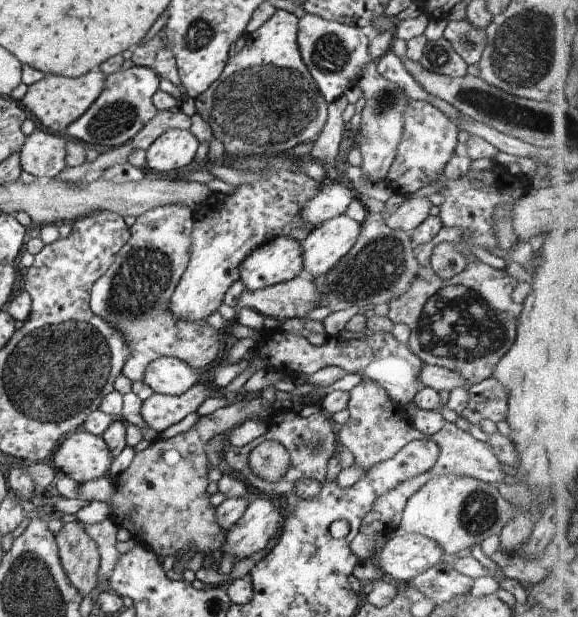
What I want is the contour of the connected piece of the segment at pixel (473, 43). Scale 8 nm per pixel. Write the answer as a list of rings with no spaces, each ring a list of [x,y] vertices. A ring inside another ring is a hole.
[[[449,21],[443,37],[467,65],[477,65],[486,48],[483,30],[475,29],[468,21]]]

